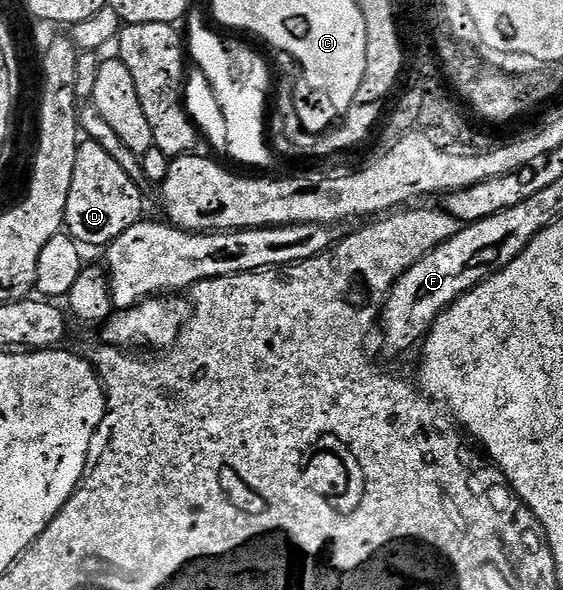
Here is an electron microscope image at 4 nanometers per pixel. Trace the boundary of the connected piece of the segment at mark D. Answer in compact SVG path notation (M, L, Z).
M87 139L81 140L78 147L78 159L74 159L74 179L70 179L70 199L66 199L66 211L64 212L64 224L67 232L76 238L81 246L100 245L107 247L122 231L134 227L145 216L144 213L144 193L140 190L141 186L122 167L116 160L107 153L103 147L98 147L98 143Z

